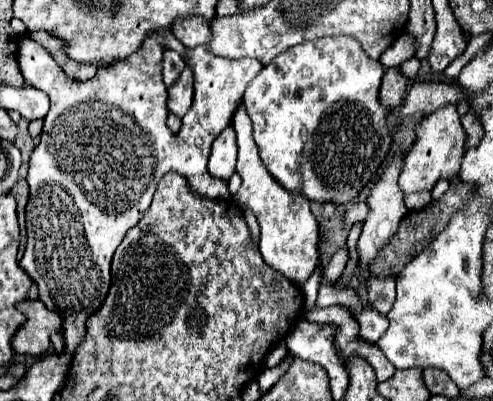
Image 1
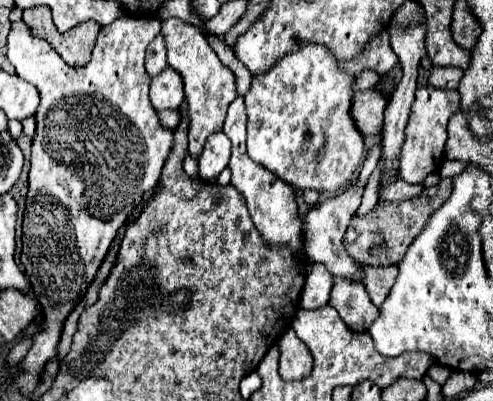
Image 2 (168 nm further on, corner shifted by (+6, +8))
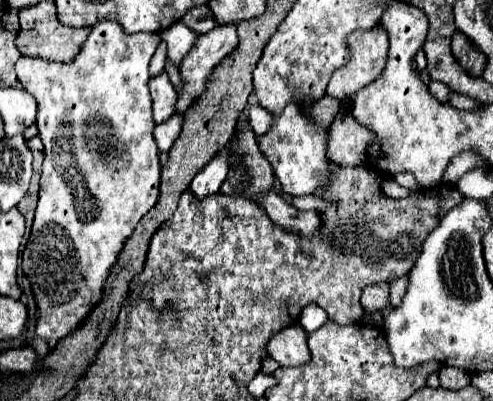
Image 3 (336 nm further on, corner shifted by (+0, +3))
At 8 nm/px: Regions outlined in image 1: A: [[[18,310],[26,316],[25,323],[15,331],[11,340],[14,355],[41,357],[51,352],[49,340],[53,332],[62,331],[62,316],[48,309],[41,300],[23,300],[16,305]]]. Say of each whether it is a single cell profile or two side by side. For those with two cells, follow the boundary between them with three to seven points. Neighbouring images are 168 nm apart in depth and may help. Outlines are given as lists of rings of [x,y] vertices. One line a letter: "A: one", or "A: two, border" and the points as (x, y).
A: one

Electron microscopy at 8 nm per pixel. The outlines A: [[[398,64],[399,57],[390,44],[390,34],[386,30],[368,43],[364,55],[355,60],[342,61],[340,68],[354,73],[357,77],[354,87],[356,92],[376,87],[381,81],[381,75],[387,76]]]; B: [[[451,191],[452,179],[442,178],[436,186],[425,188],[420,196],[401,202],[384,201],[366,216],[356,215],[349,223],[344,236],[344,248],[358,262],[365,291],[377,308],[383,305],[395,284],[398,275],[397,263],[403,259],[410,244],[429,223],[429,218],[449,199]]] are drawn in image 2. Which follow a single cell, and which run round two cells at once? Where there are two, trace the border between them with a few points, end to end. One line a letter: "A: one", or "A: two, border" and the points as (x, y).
A: two, border (380, 75), (372, 68), (365, 68), (357, 77)
B: two, border (358, 263), (377, 264), (396, 265)

